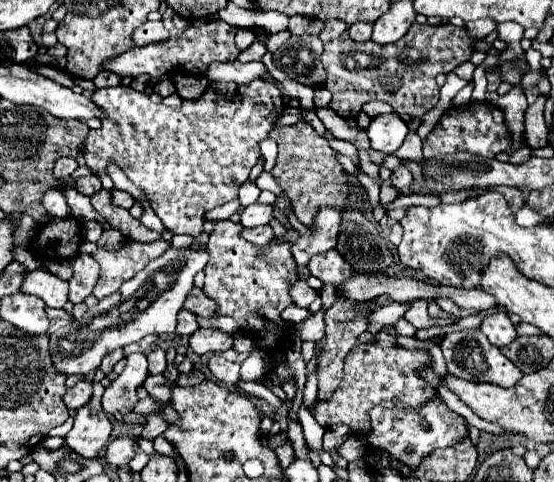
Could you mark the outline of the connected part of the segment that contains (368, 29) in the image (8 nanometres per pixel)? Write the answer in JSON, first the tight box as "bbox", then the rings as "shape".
{"bbox":[349,22,373,42],"shape":[[[357,22],[349,28],[349,34],[353,40],[357,42],[365,42],[371,38],[371,32],[373,32],[373,24],[367,24],[367,22]]]}

